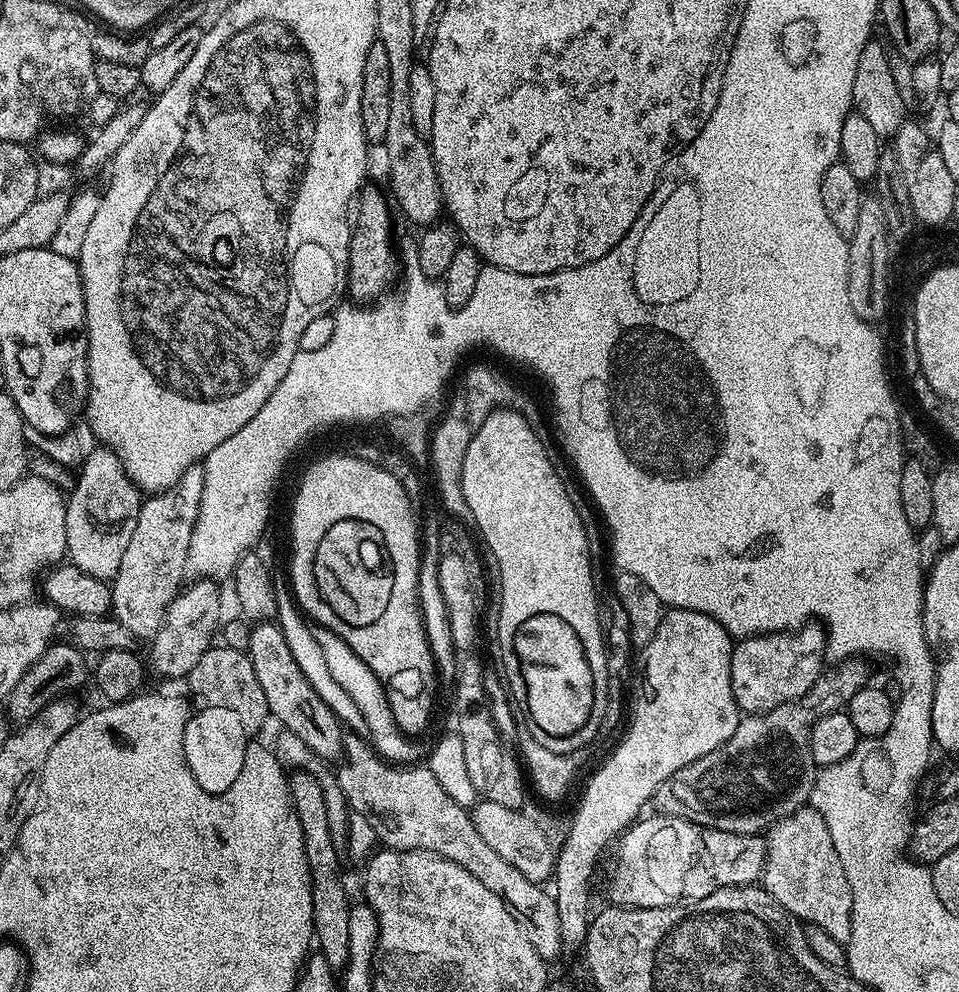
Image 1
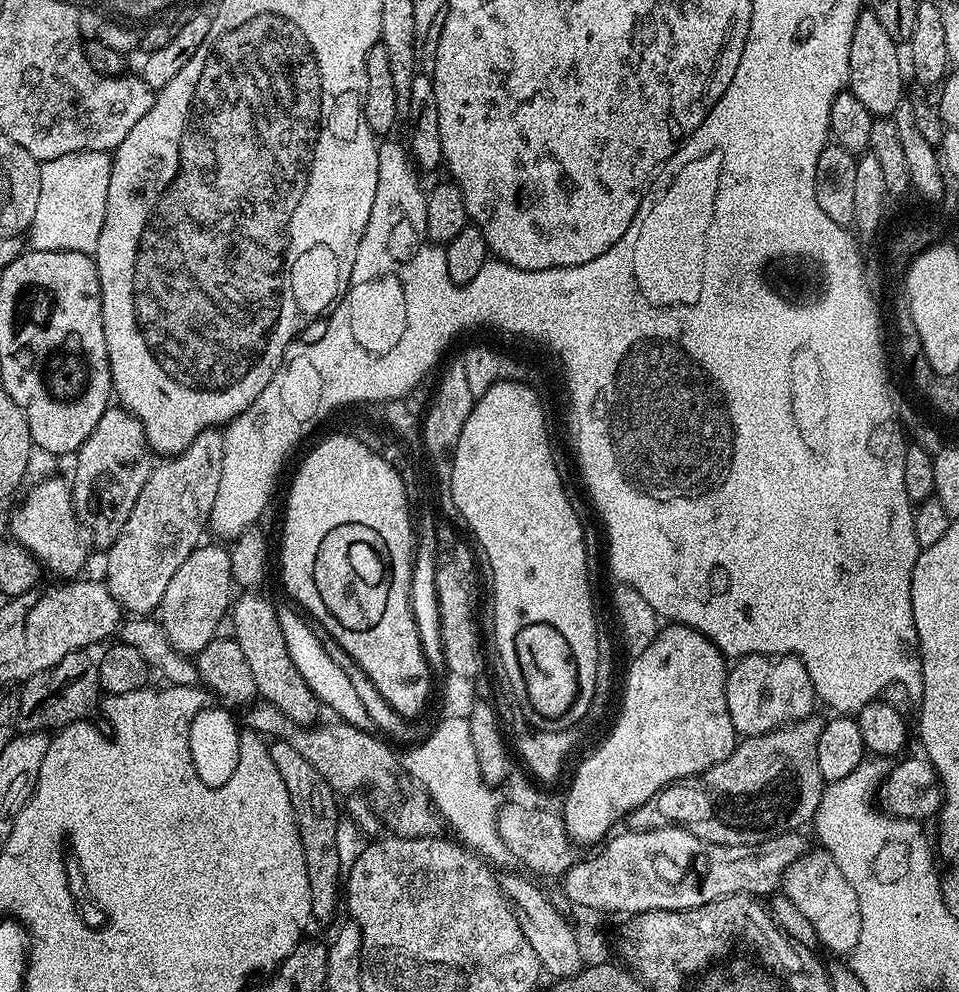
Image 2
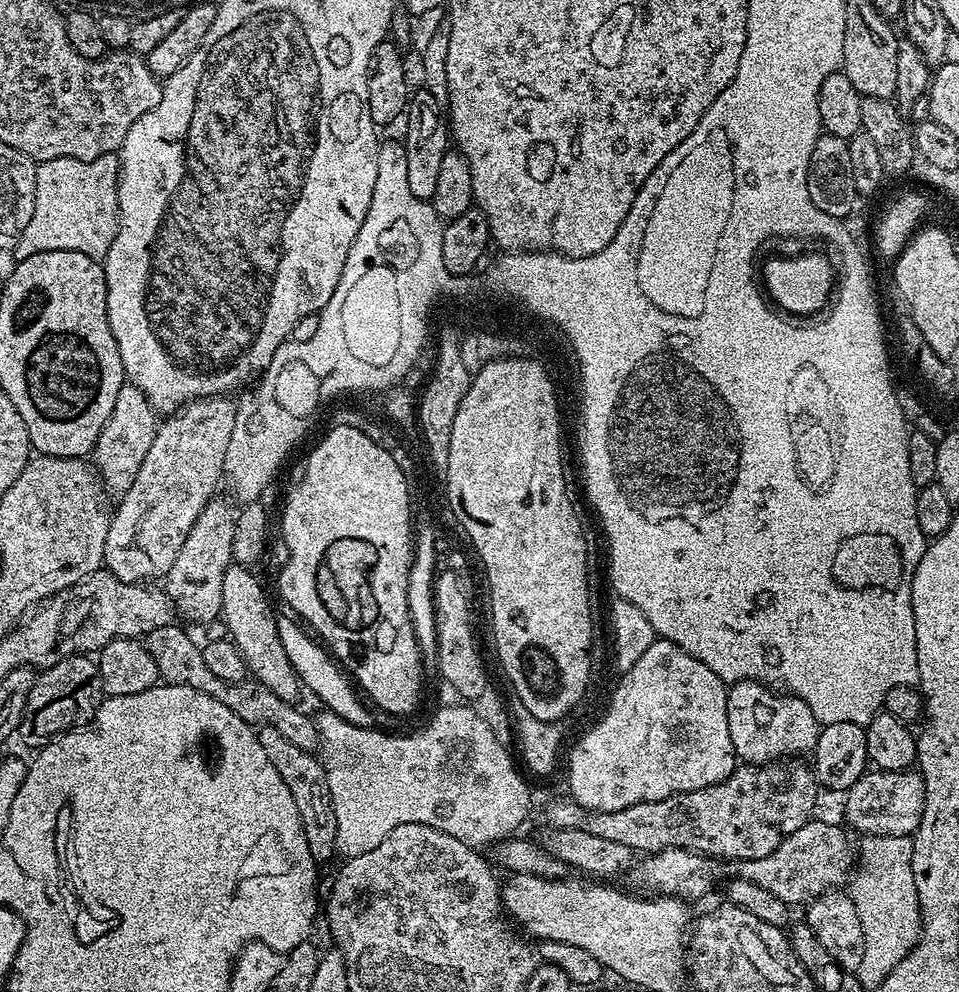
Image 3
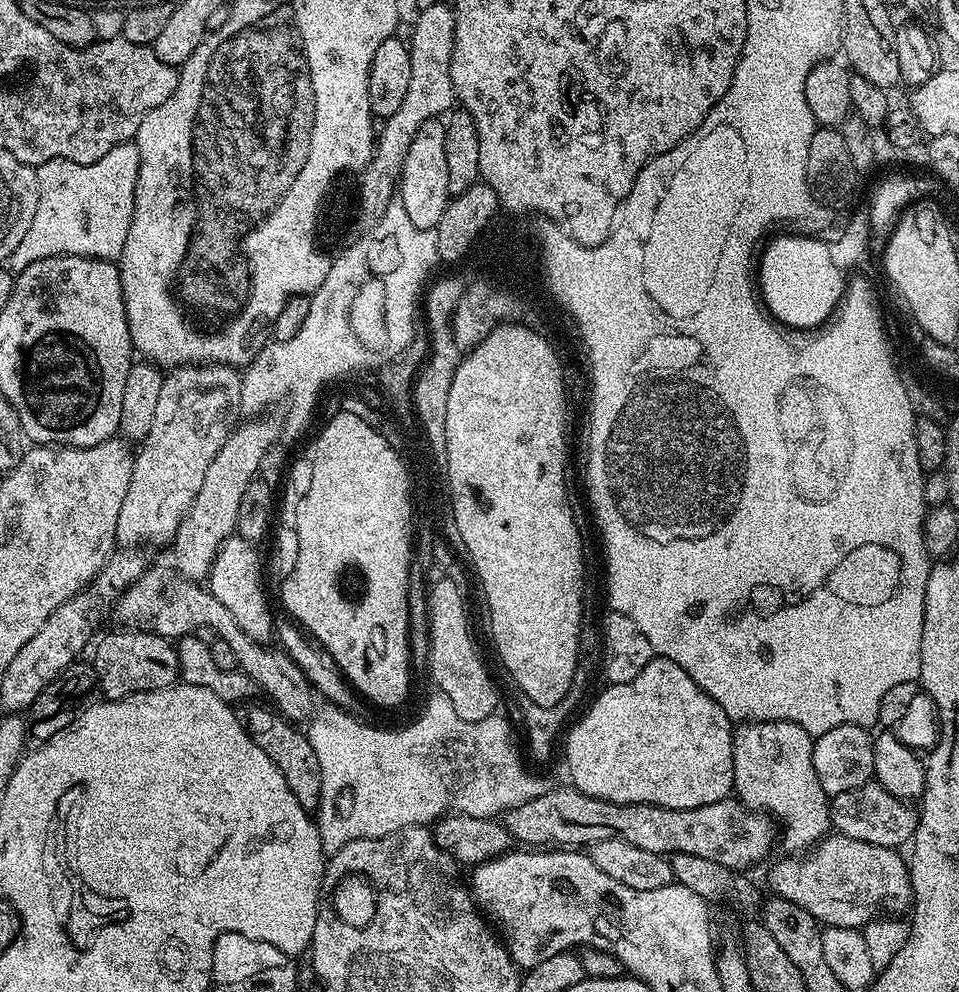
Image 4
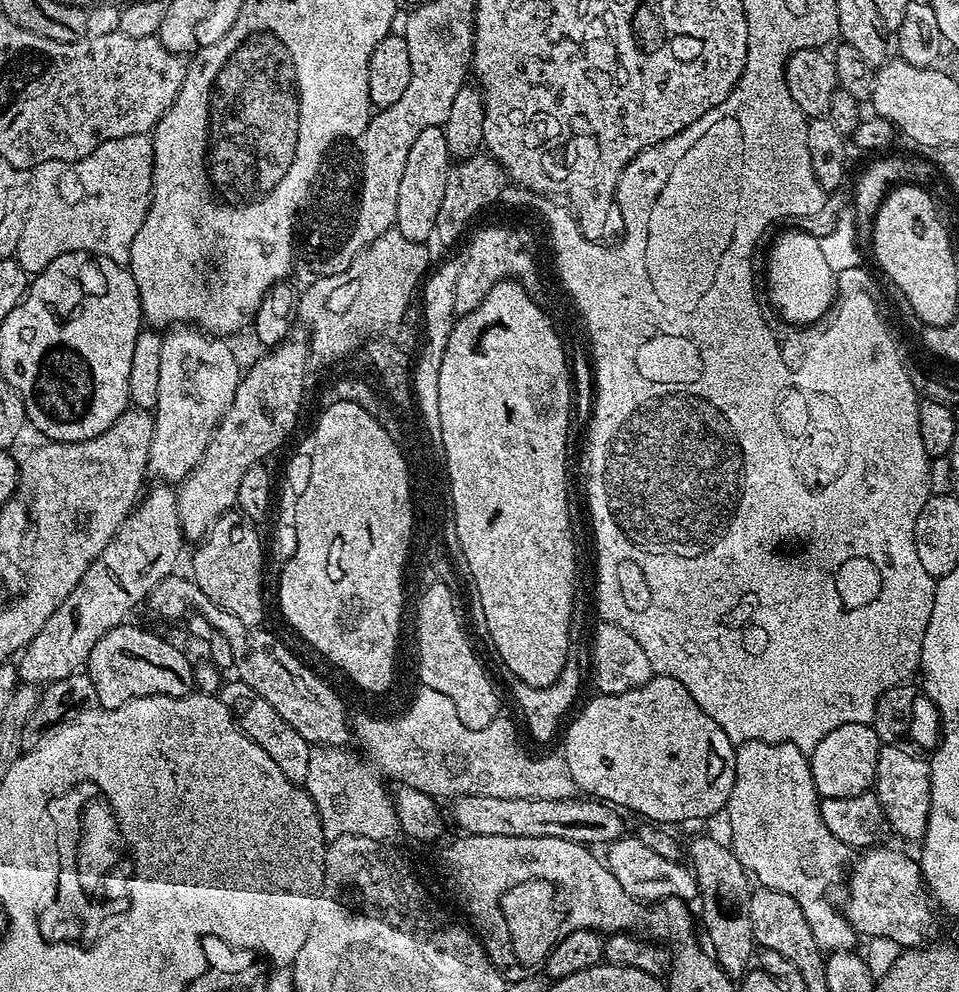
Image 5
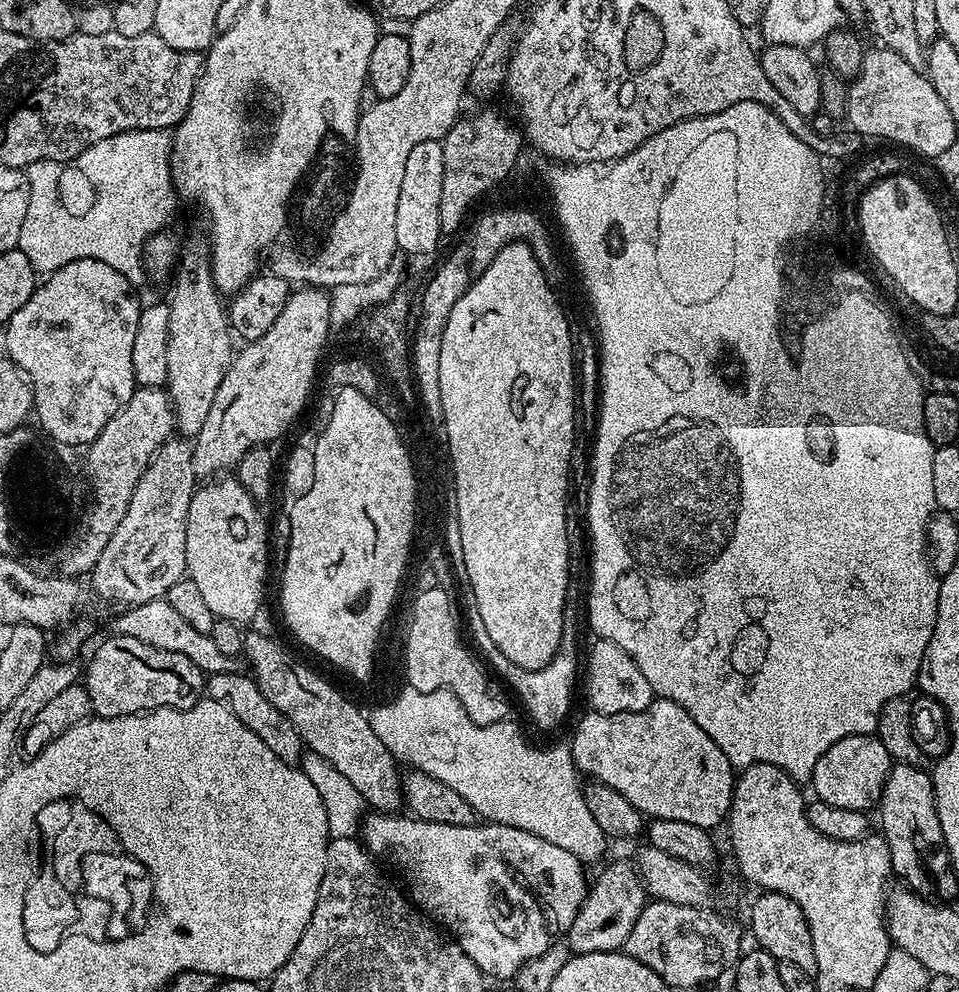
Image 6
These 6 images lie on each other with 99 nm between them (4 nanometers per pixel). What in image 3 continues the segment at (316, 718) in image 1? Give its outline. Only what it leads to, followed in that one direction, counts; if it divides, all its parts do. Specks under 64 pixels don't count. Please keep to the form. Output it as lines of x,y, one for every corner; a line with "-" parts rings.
233,566
226,570
222,578
222,618
228,627
228,635
238,646
248,671
255,680
274,690
278,698
299,701
302,685
282,646
276,625
277,613
272,613
272,604
268,601
259,578
252,572
255,571
248,566

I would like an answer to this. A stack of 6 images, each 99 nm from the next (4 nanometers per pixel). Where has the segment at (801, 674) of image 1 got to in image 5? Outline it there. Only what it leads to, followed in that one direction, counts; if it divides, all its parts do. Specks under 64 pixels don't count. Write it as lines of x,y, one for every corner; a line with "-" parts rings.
751,740
736,748
734,786
726,809
728,828
732,831
732,853
759,887
782,890
782,894
790,894
790,898
802,906
802,914
806,914
806,922
810,922
810,930
814,933
814,942
818,942
821,952
831,954
855,949
858,934
838,904
831,900
832,891
845,883
850,850
838,842
838,838
830,834
826,822
822,822
821,799
814,786
809,757
798,746

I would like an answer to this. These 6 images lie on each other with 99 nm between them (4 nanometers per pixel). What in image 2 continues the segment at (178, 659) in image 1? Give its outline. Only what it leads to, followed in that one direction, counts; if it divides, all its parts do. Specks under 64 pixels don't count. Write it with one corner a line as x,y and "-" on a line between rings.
201,543
182,566
178,566
178,574
170,578
170,586
166,586
166,594
162,594
162,602
158,609
158,619
164,628
166,638
184,656
195,657
209,642
216,639
218,621
229,615
230,605
234,600
234,581
230,570
229,549
223,543

